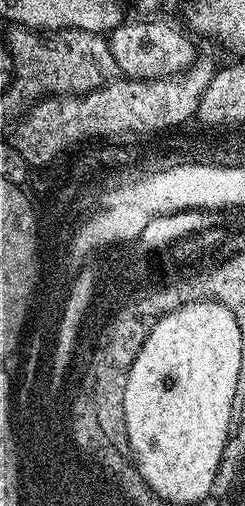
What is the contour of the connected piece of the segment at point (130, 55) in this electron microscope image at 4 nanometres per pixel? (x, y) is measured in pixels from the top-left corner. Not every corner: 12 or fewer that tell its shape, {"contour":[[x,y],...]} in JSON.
{"contour":[[121,22],[107,41],[130,79],[178,75],[194,44],[163,22]]}

